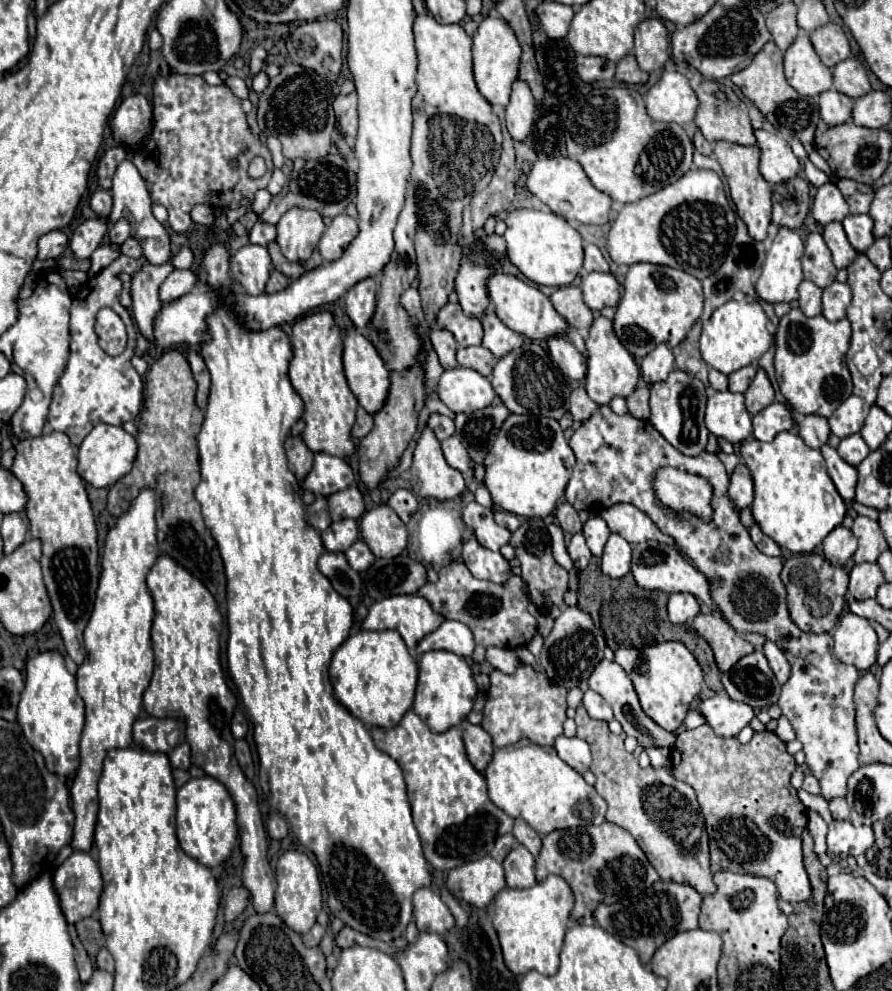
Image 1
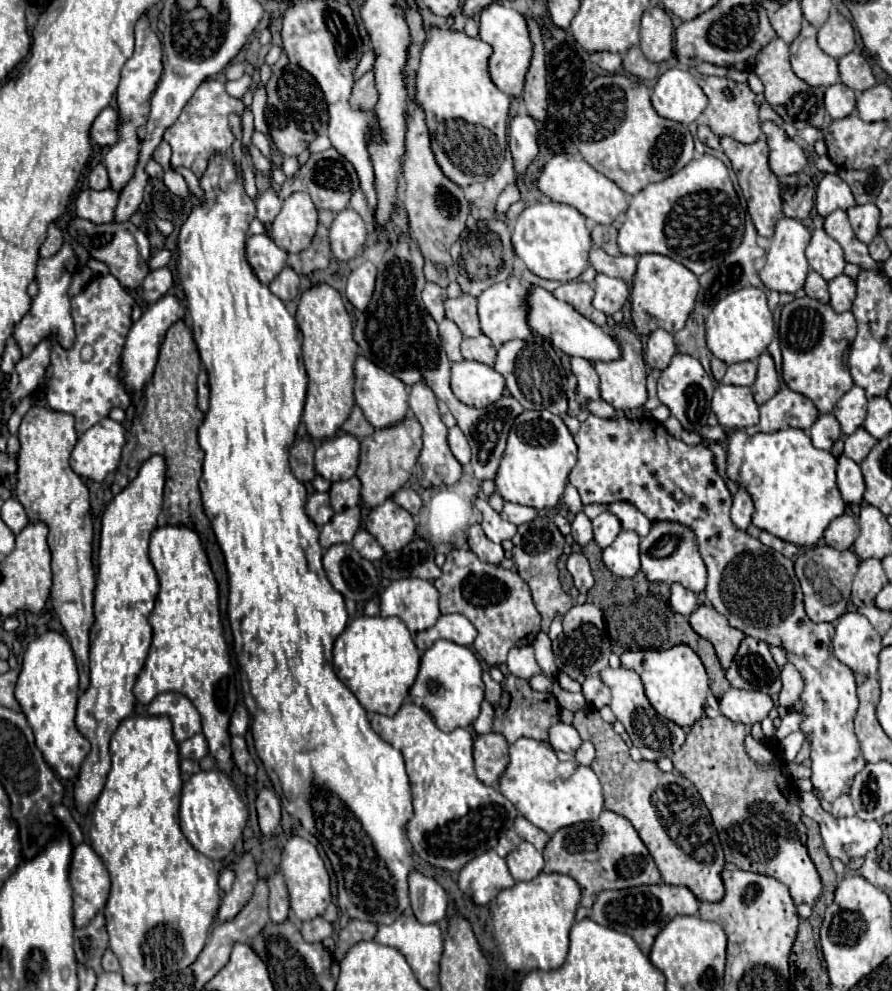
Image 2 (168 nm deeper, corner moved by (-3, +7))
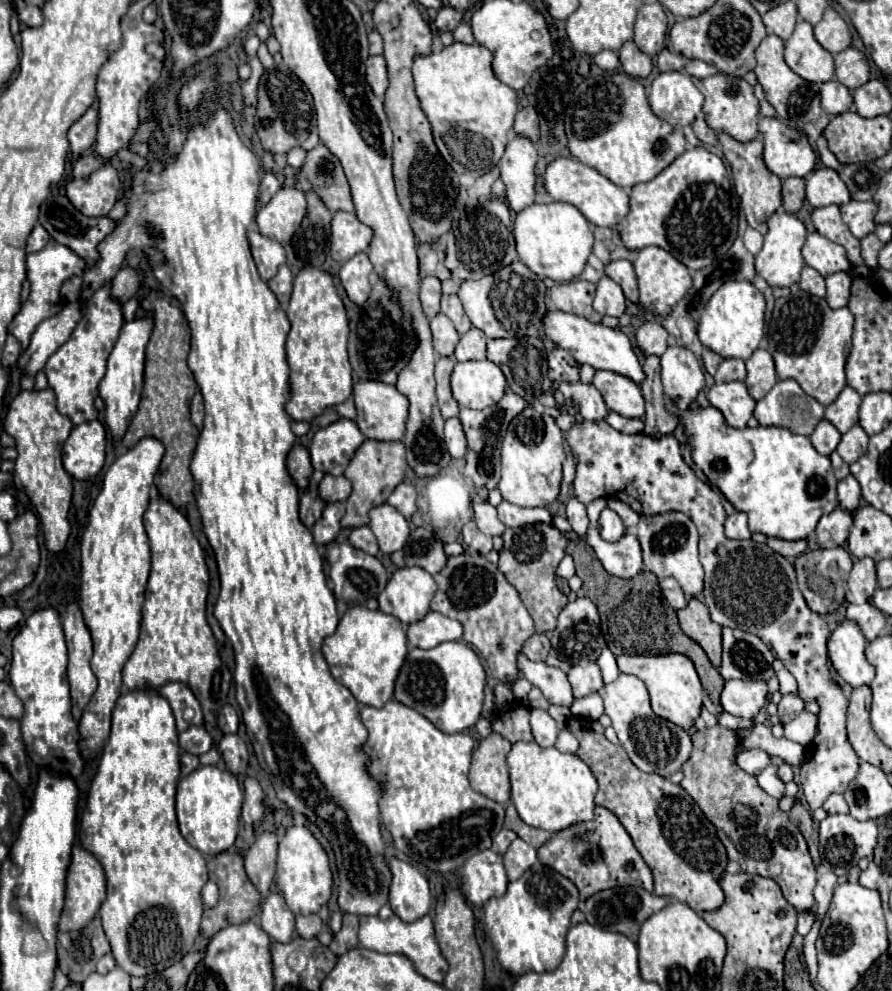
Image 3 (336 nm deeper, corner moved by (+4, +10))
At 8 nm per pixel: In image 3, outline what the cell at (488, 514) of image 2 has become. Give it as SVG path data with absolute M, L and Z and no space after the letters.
M474 497L472 507L474 507L474 521L484 535L494 537L494 535L502 535L506 531L506 525L496 515L496 507L482 501L480 497Z

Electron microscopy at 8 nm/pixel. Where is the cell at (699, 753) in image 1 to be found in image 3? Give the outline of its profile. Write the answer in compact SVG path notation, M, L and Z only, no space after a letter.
M722 725L694 731L694 749L690 759L682 765L684 779L680 785L716 827L716 833L726 847L728 859L736 861L740 869L750 875L774 879L780 885L786 901L794 905L796 911L806 911L816 903L812 895L816 887L816 869L806 841L800 829L790 823L788 813L778 807L778 799L770 797L758 785L756 777L748 775L734 763L734 749L738 741L738 731L726 729Z

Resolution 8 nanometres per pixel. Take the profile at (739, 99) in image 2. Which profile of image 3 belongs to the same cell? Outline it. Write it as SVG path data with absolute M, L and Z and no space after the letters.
M712 75L700 81L700 91L704 95L704 115L706 115L706 123L710 129L714 129L716 133L724 131L730 137L734 137L740 143L752 141L754 137L758 137L758 99L754 97L754 89L752 85L748 85L742 77L726 77L726 75Z

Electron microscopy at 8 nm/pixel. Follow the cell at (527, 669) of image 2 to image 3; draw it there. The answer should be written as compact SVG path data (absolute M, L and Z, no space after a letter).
M524 653L518 655L516 665L518 665L518 671L532 685L536 685L550 703L564 705L564 707L572 705L572 701L574 701L572 687L570 687L566 673L560 667L546 665L544 661L530 661Z

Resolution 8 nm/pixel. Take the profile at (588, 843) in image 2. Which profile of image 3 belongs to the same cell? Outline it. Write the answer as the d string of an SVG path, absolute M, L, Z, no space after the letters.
M596 807L594 819L588 823L578 823L568 829L554 833L540 849L538 859L542 865L552 867L560 875L568 877L580 891L580 901L586 901L590 895L612 889L612 887L644 887L652 891L652 871L644 863L642 855L634 847L630 835L618 821L614 813L606 807Z

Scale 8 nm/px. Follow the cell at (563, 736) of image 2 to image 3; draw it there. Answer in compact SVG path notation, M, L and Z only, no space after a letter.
M532 709L532 713L530 713L530 725L532 725L534 741L540 747L554 747L558 735L560 735L560 727L556 725L556 721L546 711Z

